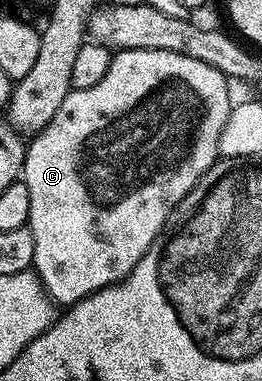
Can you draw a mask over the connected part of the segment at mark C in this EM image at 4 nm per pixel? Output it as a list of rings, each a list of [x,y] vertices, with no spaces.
[[[132,49],[131,51],[117,52],[108,65],[108,73],[91,85],[88,89],[72,89],[68,97],[56,109],[56,117],[48,121],[48,125],[40,134],[29,140],[26,149],[26,160],[22,170],[21,182],[28,185],[28,198],[30,201],[29,229],[32,241],[36,241],[33,270],[46,288],[47,295],[58,305],[78,303],[84,297],[96,293],[105,287],[118,283],[128,273],[132,273],[134,266],[148,253],[152,241],[162,232],[166,218],[172,209],[185,197],[189,191],[208,173],[213,163],[219,162],[218,142],[220,133],[230,116],[232,98],[227,77],[212,65],[204,61],[196,61],[196,57],[184,57],[184,53],[172,53],[160,49]]]

